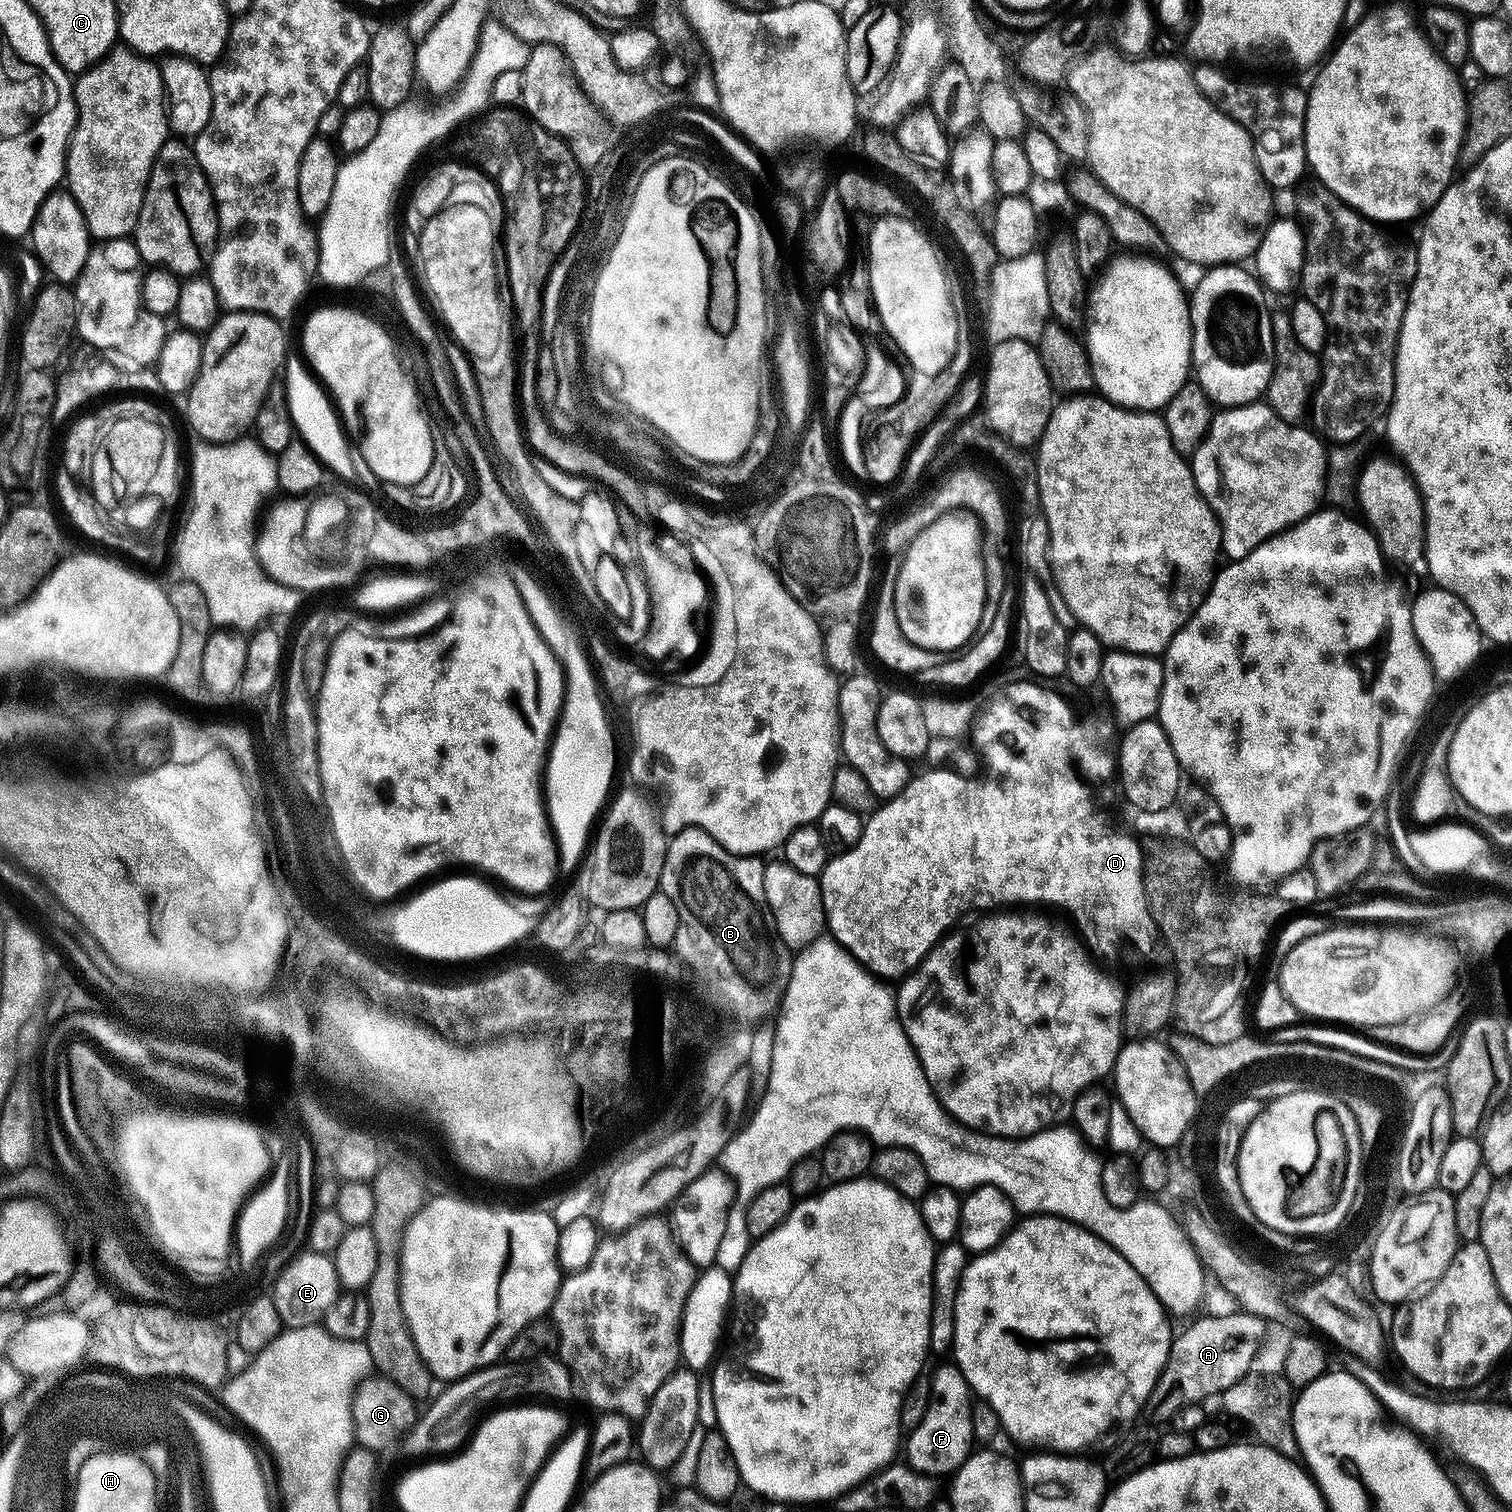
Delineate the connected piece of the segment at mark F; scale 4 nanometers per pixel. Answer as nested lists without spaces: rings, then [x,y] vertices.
[[[954,1362],[938,1365],[930,1372],[930,1379],[932,1381],[930,1406],[926,1410],[926,1418],[922,1418],[922,1422],[918,1422],[918,1426],[907,1433],[906,1463],[915,1472],[925,1472],[928,1476],[944,1478],[944,1475],[947,1477],[963,1466],[965,1458],[973,1451],[970,1414],[974,1393],[968,1387],[962,1370]]]

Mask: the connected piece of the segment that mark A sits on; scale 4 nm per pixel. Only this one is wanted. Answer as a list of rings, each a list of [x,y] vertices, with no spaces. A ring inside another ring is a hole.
[[[1239,1310],[1230,1316],[1200,1316],[1186,1330],[1179,1331],[1173,1337],[1166,1366],[1144,1403],[1145,1418],[1156,1424],[1169,1423],[1182,1405],[1201,1403],[1214,1395],[1217,1397],[1250,1372],[1258,1349],[1258,1342],[1250,1334],[1250,1323],[1251,1316]]]

